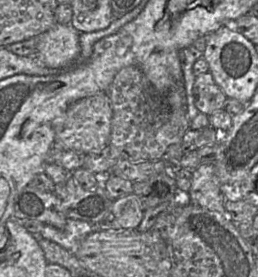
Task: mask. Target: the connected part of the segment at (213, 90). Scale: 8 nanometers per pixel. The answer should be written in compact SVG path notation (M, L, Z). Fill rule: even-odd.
M209 71L196 77L193 86L193 96L196 108L207 116L224 109L227 99L227 96L217 85Z

